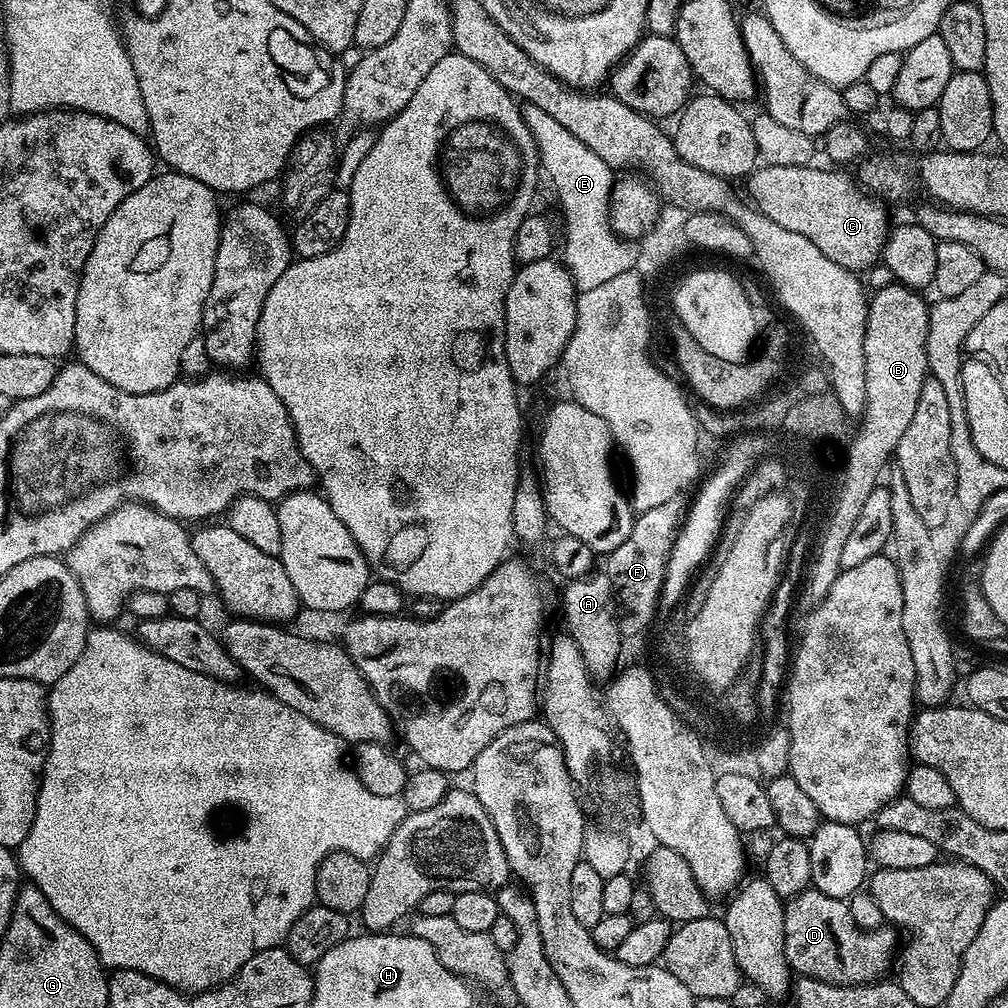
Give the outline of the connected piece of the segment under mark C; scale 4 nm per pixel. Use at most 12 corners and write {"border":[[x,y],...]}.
{"border":[[765,163],[747,199],[857,274],[883,257],[885,205],[847,171]]}

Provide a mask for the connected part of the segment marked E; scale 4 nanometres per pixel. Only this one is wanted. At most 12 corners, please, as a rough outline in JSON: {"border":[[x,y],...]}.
{"border":[[540,107],[520,114],[564,207],[577,293],[633,271],[609,221],[613,168]]}

